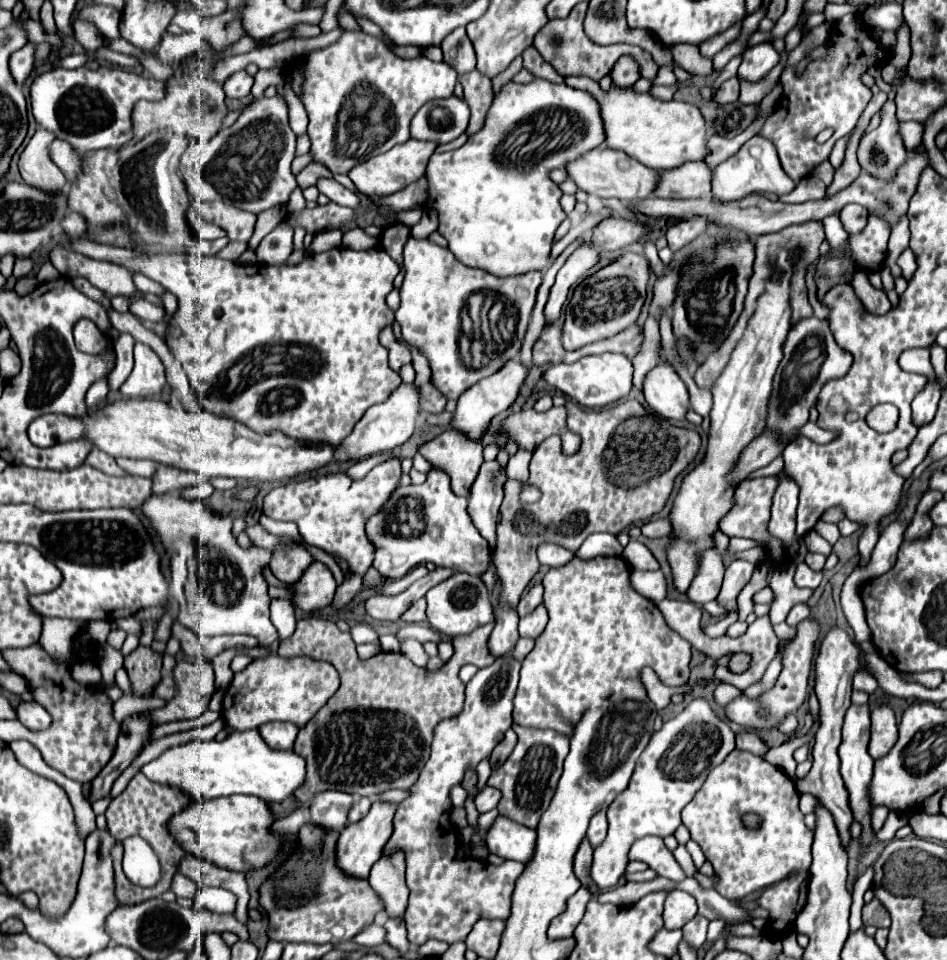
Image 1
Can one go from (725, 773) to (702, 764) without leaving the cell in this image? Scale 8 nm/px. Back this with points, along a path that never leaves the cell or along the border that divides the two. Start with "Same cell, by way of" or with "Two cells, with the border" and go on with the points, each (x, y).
Two cells, with the border (682, 824), (682, 810), (706, 783), (712, 770), (716, 766), (723, 764), (724, 760), (731, 755), (732, 750), (735, 750), (737, 747)

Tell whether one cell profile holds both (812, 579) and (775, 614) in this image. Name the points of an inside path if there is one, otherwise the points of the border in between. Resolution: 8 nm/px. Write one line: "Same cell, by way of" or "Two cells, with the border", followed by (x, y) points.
Two cells, with the border (797, 565), (795, 576), (793, 577), (794, 584), (798, 588), (811, 588), (812, 590), (815, 590)

